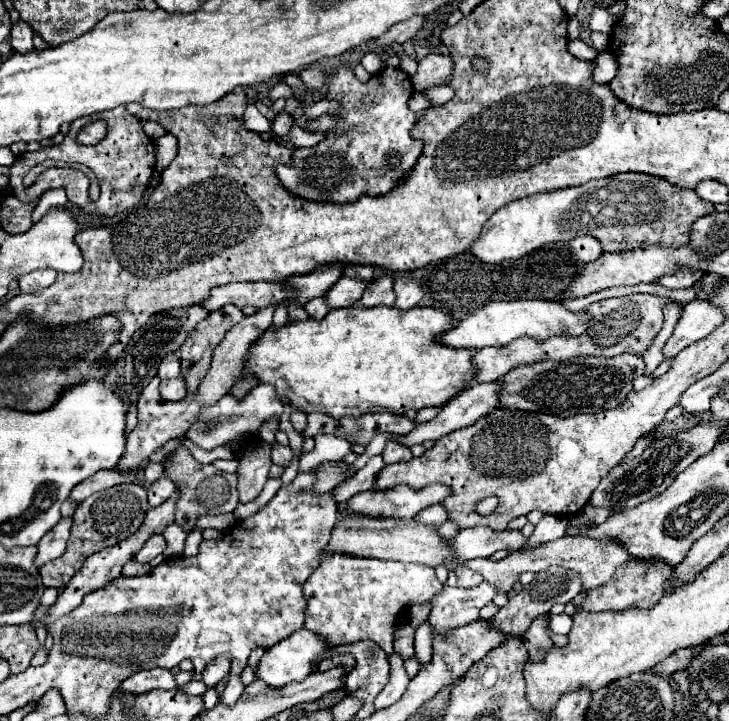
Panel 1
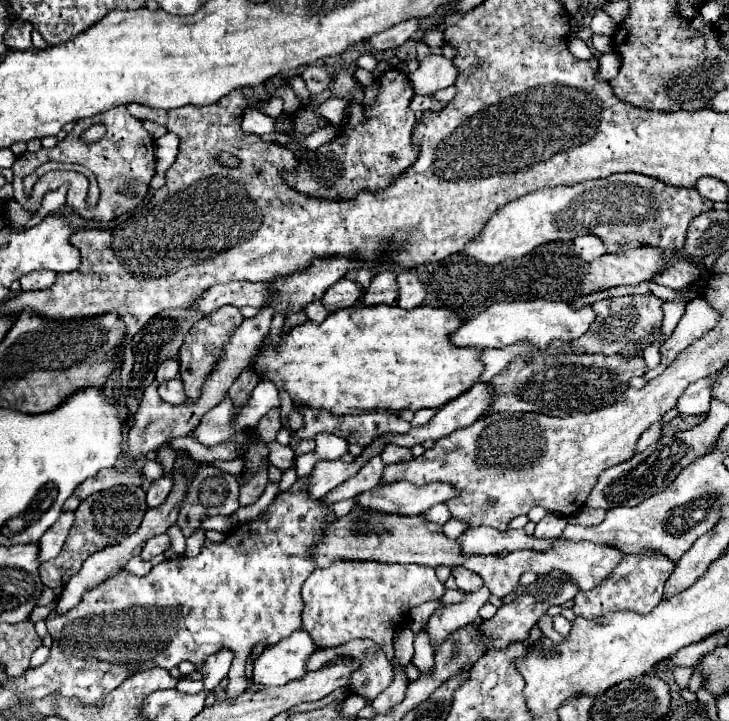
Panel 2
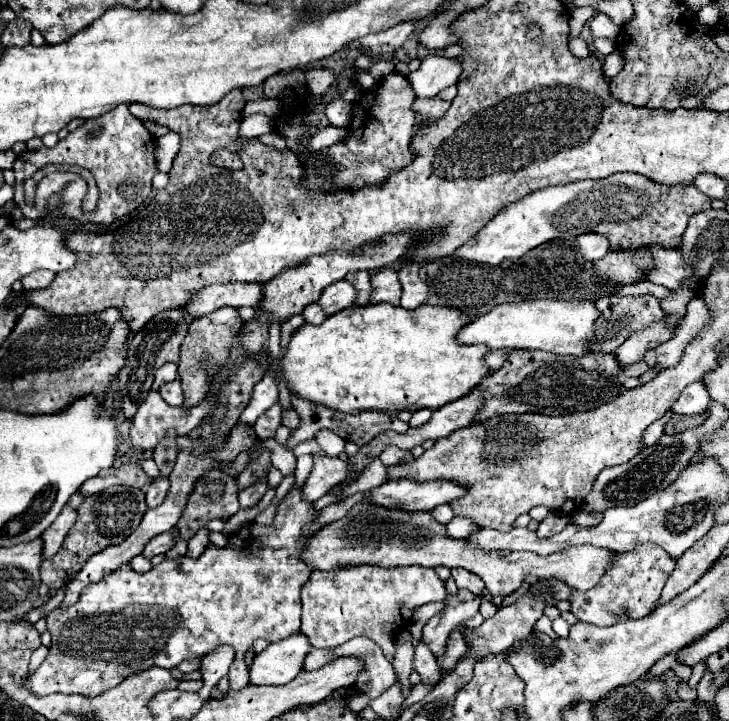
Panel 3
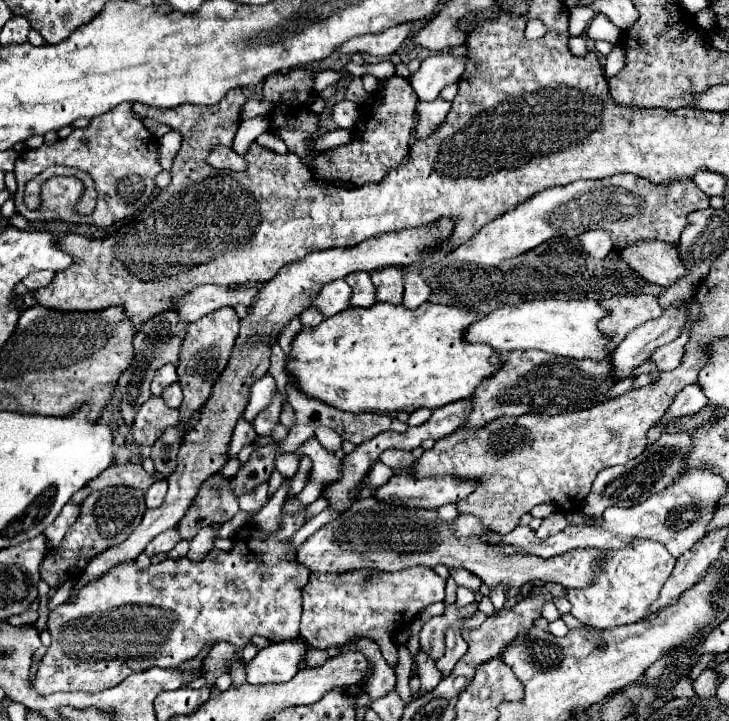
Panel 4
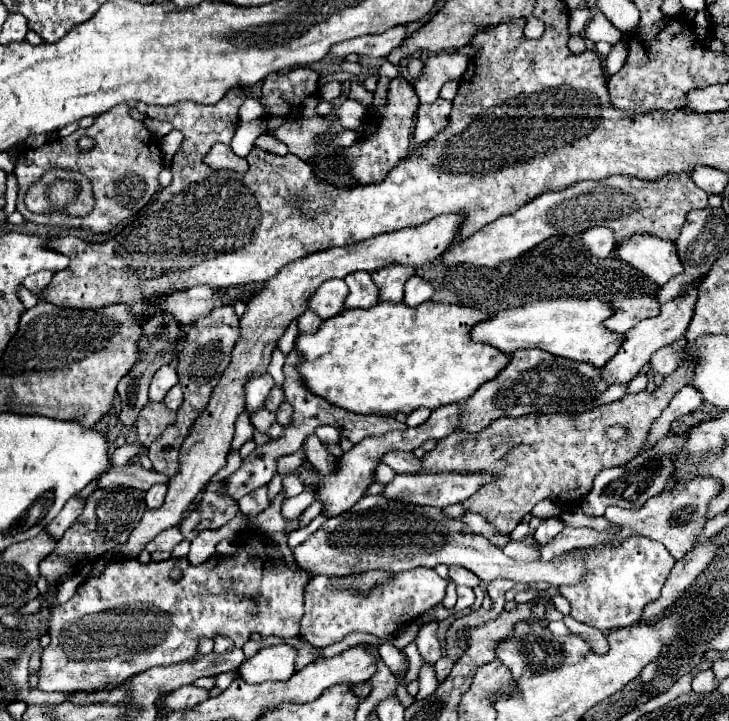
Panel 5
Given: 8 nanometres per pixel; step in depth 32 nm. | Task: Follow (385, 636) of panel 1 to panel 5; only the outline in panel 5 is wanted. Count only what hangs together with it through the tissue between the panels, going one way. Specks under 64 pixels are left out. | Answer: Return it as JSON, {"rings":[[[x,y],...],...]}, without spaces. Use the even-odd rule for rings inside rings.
{"rings":[[[414,568],[408,572],[394,574],[394,578],[384,584],[372,586],[368,592],[360,592],[354,588],[338,590],[330,586],[330,580],[332,578],[324,574],[310,576],[310,582],[304,590],[304,616],[300,622],[300,636],[316,648],[326,648],[330,644],[342,642],[352,632],[374,634],[382,640],[380,656],[394,674],[406,670],[406,664],[402,652],[392,646],[390,636],[412,618],[420,618],[420,614],[424,614],[430,606],[440,604],[446,596],[448,586],[448,580],[440,578],[430,568]]]}

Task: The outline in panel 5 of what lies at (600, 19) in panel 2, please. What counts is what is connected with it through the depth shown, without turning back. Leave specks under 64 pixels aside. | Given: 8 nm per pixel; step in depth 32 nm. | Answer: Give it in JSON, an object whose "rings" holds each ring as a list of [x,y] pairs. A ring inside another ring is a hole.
{"rings":[[[596,12],[596,14],[590,18],[590,22],[588,22],[586,30],[584,30],[584,38],[592,40],[592,42],[604,40],[604,42],[616,44],[616,42],[622,38],[622,32],[620,32],[602,12]]]}

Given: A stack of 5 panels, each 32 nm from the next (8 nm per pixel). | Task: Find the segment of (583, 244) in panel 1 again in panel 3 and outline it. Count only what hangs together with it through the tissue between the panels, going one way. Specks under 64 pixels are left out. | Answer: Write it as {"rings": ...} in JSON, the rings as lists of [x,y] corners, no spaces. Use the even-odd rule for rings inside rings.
{"rings":[[[582,234],[576,238],[578,246],[576,250],[582,254],[584,260],[598,260],[598,258],[604,258],[606,252],[608,252],[608,240],[602,236],[602,234]]]}

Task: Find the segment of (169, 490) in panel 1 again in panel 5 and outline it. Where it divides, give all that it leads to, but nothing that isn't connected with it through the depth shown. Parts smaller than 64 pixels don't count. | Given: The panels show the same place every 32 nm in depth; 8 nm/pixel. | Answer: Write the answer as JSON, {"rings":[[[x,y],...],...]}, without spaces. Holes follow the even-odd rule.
{"rings":[[[154,484],[154,486],[146,492],[146,496],[144,496],[146,506],[148,506],[148,508],[160,508],[162,502],[164,502],[164,496],[166,496],[166,484]]]}

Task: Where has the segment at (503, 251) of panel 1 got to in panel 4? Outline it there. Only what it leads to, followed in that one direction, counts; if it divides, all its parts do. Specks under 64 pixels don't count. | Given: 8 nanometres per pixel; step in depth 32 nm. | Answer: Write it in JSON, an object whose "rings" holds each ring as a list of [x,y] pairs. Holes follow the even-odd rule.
{"rings":[[[614,174],[602,180],[578,180],[568,186],[546,188],[530,196],[516,208],[488,222],[468,242],[458,246],[456,252],[450,252],[448,260],[498,266],[502,260],[516,258],[550,238],[574,238],[592,228],[608,230],[614,250],[622,250],[628,244],[644,240],[660,240],[676,246],[688,214],[708,206],[710,198],[692,180],[652,184],[650,180],[632,174]]]}

